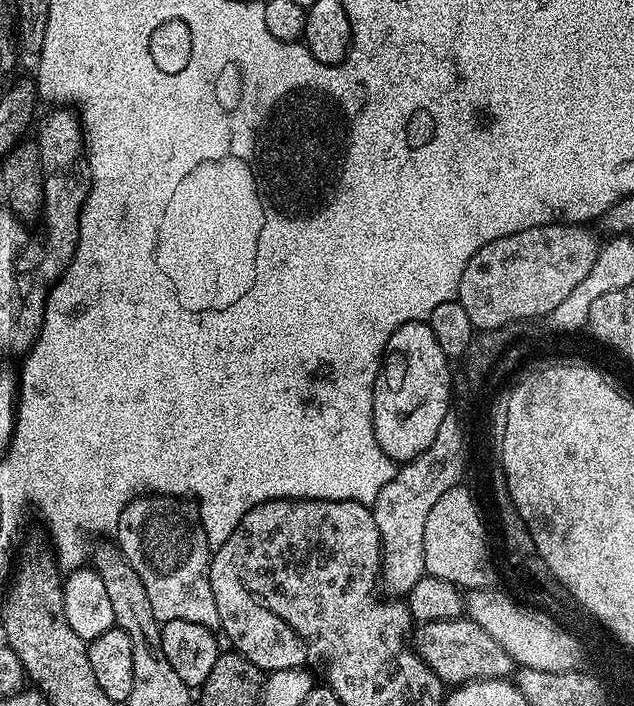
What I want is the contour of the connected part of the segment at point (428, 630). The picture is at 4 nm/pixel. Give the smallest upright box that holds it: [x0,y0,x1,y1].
[414,620,514,686]

